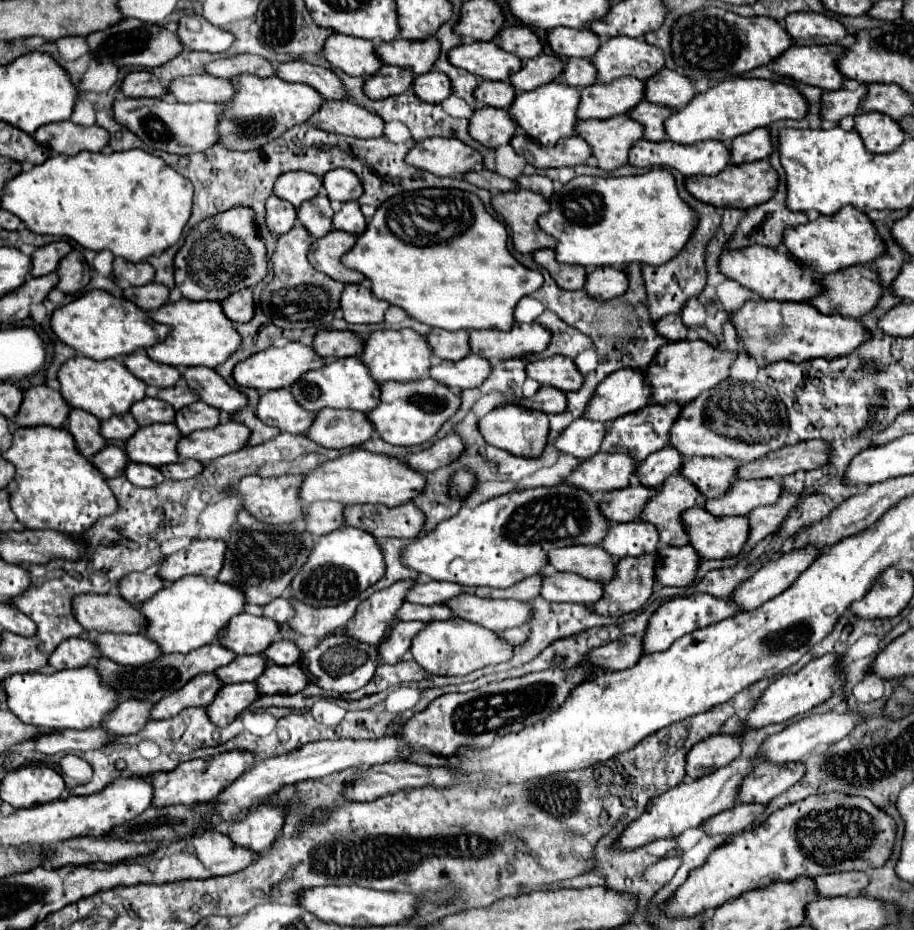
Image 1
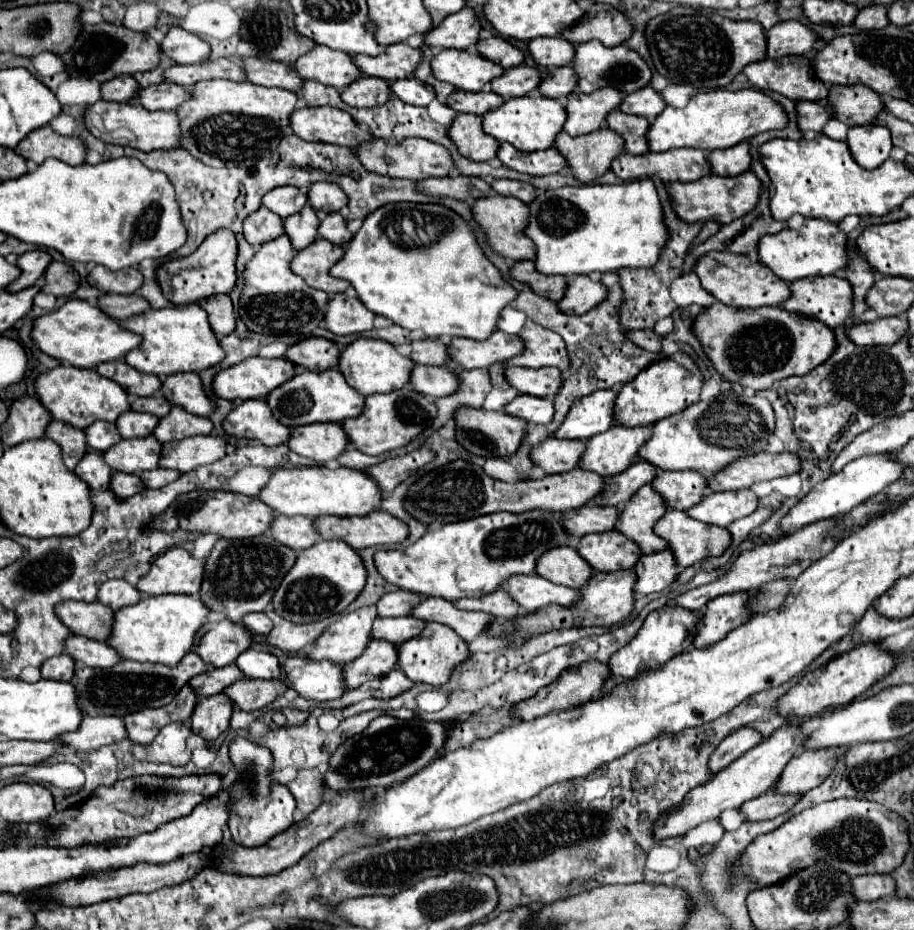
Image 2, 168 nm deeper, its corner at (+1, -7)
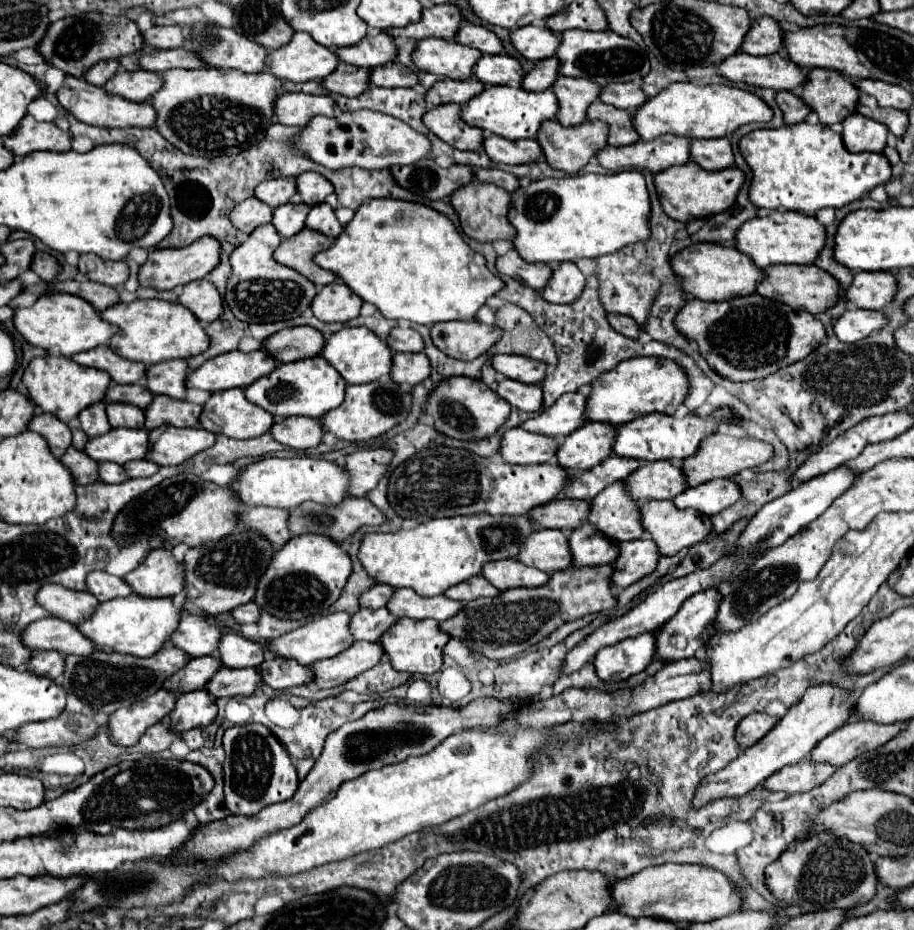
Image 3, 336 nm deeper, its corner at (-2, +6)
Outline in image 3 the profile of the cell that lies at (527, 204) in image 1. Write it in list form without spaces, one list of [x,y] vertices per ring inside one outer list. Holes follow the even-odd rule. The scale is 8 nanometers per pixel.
[[[470,182],[468,186],[462,186],[452,194],[452,204],[460,216],[462,230],[470,238],[478,242],[496,242],[496,240],[512,242],[512,238],[516,236],[516,228],[508,222],[510,192],[504,192],[504,188],[484,182]]]

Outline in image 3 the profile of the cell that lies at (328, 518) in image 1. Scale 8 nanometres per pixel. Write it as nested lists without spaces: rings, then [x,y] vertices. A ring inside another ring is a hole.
[[[242,506],[240,508],[240,522],[248,530],[258,530],[264,534],[274,546],[284,546],[292,532],[288,530],[288,512],[280,508],[268,506]]]

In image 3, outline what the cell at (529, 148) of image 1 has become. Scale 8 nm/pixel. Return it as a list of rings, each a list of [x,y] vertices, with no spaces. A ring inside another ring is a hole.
[[[488,134],[484,138],[484,148],[486,154],[494,162],[504,162],[504,164],[530,164],[538,162],[544,158],[540,142],[538,140],[506,140],[496,134]]]

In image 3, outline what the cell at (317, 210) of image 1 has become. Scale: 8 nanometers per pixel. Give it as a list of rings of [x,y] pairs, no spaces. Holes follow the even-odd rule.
[[[300,202],[300,204],[284,204],[284,206],[274,210],[272,224],[274,224],[274,228],[278,230],[278,234],[282,238],[292,238],[304,228],[308,212],[310,212],[310,208],[304,206],[304,202]]]

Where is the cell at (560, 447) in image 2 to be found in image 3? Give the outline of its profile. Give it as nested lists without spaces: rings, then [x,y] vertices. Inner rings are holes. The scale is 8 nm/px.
[[[512,428],[502,438],[500,456],[508,464],[546,464],[556,462],[556,446],[558,440],[552,436]]]

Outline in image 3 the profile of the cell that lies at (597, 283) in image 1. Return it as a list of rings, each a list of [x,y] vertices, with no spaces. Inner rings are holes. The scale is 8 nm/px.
[[[562,262],[554,268],[542,296],[552,304],[572,304],[584,290],[586,276],[578,270],[574,262]]]

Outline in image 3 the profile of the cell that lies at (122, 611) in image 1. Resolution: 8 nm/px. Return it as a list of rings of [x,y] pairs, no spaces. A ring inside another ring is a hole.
[[[56,584],[42,586],[40,592],[36,594],[36,600],[52,616],[68,620],[72,624],[84,622],[88,616],[94,614],[96,606],[100,604],[100,602],[96,602],[96,596],[88,594],[86,590],[78,592],[78,590],[62,588],[62,586],[56,586]]]

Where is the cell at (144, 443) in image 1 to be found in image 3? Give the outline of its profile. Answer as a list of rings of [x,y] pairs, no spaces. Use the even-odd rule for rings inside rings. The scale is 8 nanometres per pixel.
[[[112,428],[108,434],[90,438],[86,444],[86,454],[98,462],[116,462],[126,464],[130,460],[144,458],[148,452],[148,430],[130,430],[130,428]]]

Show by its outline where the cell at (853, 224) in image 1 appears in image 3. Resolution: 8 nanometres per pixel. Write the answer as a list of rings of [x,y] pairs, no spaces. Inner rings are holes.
[[[772,210],[764,218],[748,220],[736,232],[736,248],[748,254],[756,266],[768,268],[772,264],[812,264],[826,244],[826,228],[814,216]]]

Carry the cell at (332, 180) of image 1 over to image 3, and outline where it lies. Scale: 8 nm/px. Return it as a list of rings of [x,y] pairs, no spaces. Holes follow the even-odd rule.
[[[304,172],[304,174],[300,174],[296,178],[296,188],[298,188],[298,194],[302,196],[302,200],[308,206],[316,206],[316,204],[324,202],[324,198],[334,192],[332,182],[328,182],[318,172]]]

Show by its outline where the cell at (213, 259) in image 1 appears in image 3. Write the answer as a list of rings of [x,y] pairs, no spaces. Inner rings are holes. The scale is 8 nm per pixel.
[[[204,236],[192,242],[186,248],[168,248],[168,250],[152,250],[146,264],[142,264],[138,278],[142,286],[150,286],[156,290],[172,290],[176,286],[184,286],[192,280],[202,280],[220,264],[220,242],[216,238]]]

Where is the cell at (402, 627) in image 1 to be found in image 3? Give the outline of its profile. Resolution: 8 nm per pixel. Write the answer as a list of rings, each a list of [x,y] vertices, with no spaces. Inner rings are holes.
[[[354,642],[348,650],[334,658],[326,658],[314,662],[312,668],[316,672],[318,688],[334,688],[352,678],[360,672],[374,668],[384,656],[384,648],[380,642]]]

